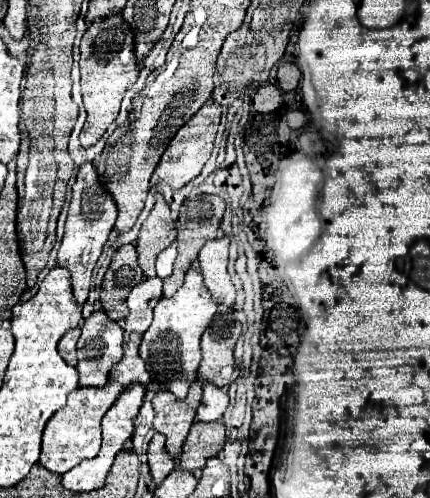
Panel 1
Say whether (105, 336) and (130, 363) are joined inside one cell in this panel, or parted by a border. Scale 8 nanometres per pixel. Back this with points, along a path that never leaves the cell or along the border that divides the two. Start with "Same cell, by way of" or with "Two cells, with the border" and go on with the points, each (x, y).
Two cells, with the border (79, 387), (105, 386), (111, 368), (123, 357), (125, 340)

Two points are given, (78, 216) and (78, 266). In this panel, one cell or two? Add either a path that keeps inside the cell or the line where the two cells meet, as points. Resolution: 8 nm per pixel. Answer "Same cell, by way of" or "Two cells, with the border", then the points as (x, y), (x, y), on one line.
Same cell, by way of (77, 269)

